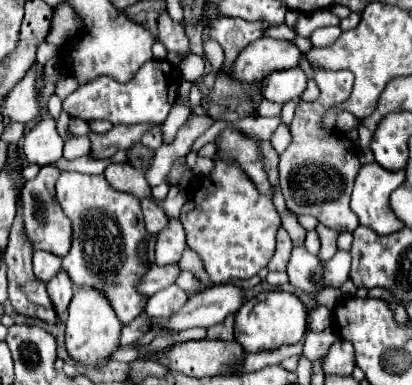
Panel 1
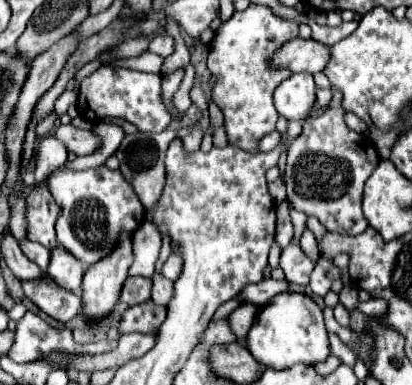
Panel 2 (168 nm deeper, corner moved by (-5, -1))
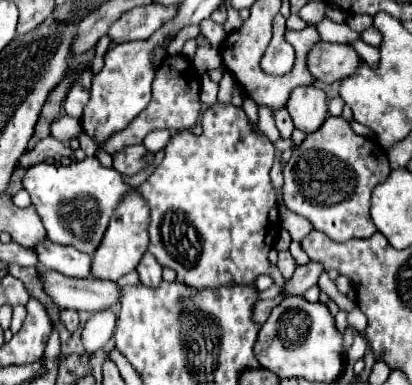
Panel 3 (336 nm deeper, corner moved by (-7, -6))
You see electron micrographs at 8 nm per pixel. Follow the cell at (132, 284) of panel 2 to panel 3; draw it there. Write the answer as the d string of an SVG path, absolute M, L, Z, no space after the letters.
M42 272L46 292L60 308L72 310L108 310L120 300L120 288L110 280L88 278L70 278L60 272Z

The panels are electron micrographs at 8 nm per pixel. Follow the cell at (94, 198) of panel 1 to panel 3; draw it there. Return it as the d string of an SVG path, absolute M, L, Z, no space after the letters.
M84 158L82 162L72 162L70 166L40 162L26 170L22 186L30 194L48 238L52 238L52 242L76 246L88 254L92 254L102 242L112 210L130 190L130 186L122 182L122 176L114 168L102 166L96 158Z

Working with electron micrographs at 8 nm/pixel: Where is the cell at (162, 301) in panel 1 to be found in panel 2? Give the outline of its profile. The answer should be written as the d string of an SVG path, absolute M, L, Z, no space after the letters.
M154 273L154 275L152 275L152 279L154 279L154 287L152 287L152 301L154 301L156 305L166 307L166 305L172 301L172 297L174 297L174 283L172 283L172 281L168 281L166 277L162 277L160 273Z

